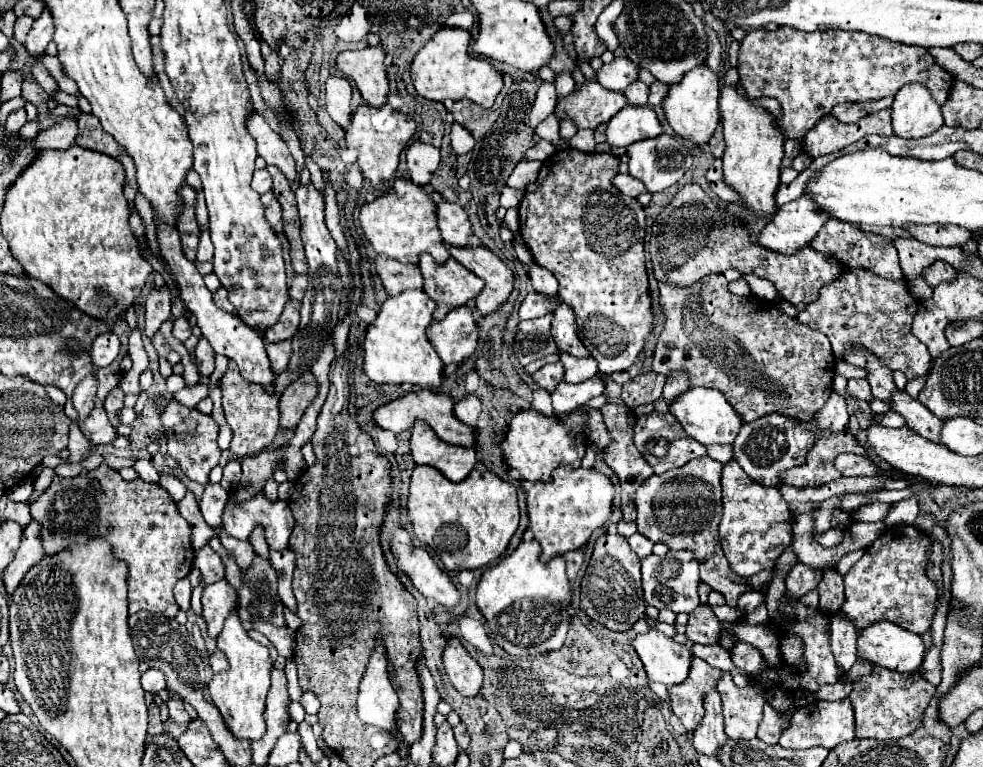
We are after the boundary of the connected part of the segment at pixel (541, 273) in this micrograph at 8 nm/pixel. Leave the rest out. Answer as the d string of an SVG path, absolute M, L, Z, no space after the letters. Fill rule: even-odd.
M536 261L530 263L528 275L530 275L530 281L532 281L532 285L534 285L534 289L538 293L544 293L544 295L556 295L558 293L556 277L548 269L544 269L542 265L538 265Z

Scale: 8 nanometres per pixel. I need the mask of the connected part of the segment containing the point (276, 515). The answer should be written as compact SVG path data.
M230 491L230 497L228 497L228 503L226 503L226 509L222 513L222 527L228 535L240 539L240 541L248 541L250 539L250 533L256 529L256 527L264 527L264 537L266 537L266 543L270 549L276 549L276 551L284 551L288 549L288 537L294 529L294 517L292 517L292 511L290 511L290 505L288 501L282 501L282 499L276 499L276 501L270 501L264 491L256 493L252 499L248 501L242 501L242 503L236 503L234 501L234 491Z

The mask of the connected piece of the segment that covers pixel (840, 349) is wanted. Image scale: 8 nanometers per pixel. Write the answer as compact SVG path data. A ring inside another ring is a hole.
M850 269L836 283L824 287L824 291L820 291L820 299L800 311L796 319L816 331L822 331L830 339L832 351L838 359L842 359L848 347L866 347L882 365L892 371L900 369L908 379L916 379L928 375L932 365L928 349L910 331L916 311L918 303L910 297L904 281L886 281L872 271Z

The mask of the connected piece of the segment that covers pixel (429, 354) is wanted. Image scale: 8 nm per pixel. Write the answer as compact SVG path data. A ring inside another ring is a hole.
M422 289L404 291L384 301L378 317L368 325L364 337L364 373L374 383L410 383L428 389L440 389L444 363L426 337L434 309L436 303Z

